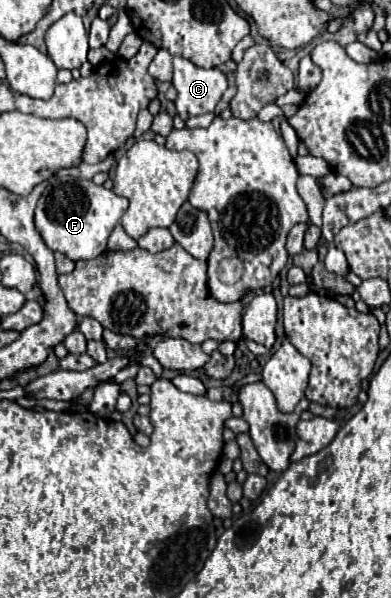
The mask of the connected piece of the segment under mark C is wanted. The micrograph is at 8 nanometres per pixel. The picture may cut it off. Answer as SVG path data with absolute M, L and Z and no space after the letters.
M174 57L172 85L178 91L176 111L186 121L194 115L214 113L228 81L220 69L202 69L184 57Z

